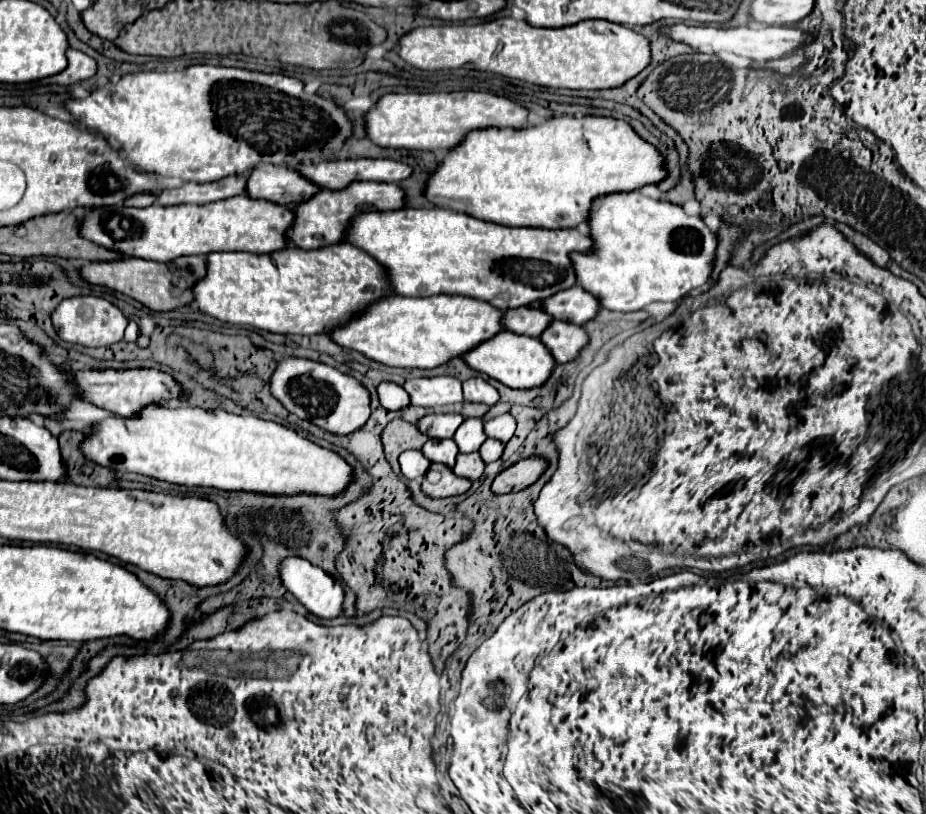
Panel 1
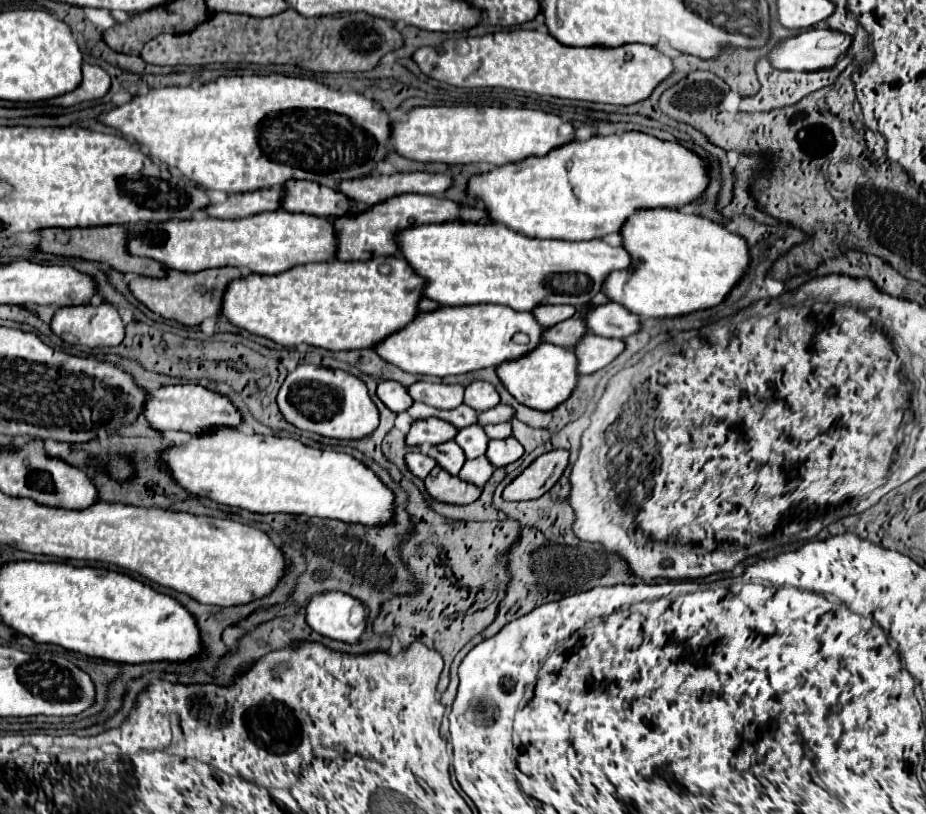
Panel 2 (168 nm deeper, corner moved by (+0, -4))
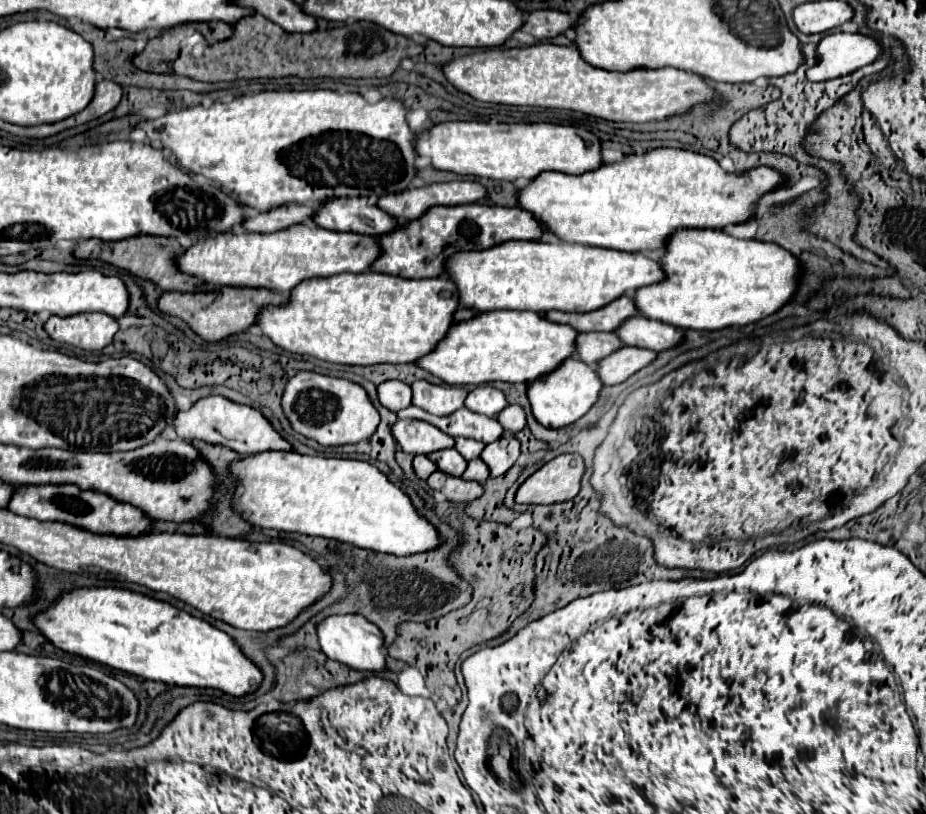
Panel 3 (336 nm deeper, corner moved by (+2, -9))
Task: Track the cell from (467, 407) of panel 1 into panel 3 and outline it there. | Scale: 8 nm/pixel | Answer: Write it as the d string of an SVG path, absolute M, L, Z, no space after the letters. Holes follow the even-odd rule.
M506 406L498 416L496 420L504 426L504 430L512 430L512 432L518 432L526 426L526 414L520 406Z

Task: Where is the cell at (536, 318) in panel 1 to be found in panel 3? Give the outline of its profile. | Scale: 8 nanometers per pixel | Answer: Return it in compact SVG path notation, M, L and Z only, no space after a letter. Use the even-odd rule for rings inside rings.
M580 332L578 334L578 354L586 364L594 364L624 344L612 332Z

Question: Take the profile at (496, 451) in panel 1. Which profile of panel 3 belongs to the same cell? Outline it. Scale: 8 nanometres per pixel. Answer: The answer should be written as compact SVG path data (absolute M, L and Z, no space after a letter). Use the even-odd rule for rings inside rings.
M502 436L500 440L488 444L480 458L486 462L486 466L490 468L490 476L500 476L504 474L506 470L510 470L516 460L518 460L518 454L520 454L520 442L514 438L514 436Z

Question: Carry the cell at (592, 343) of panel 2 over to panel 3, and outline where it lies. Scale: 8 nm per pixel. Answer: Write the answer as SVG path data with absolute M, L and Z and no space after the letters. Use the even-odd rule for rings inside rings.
M626 346L618 348L614 356L606 356L598 362L596 374L602 380L602 384L620 384L628 376L632 376L636 370L644 368L656 358L656 352L636 348L636 346Z

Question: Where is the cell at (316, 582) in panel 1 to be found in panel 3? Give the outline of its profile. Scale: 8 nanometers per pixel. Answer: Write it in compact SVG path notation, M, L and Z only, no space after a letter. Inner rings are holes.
M332 614L328 618L324 618L318 626L316 626L316 632L318 632L318 642L320 642L320 648L322 652L336 660L336 662L342 662L354 670L368 670L368 672L378 672L378 670L384 670L386 668L386 660L384 660L384 654L382 654L382 632L370 624L364 616L358 616L358 614Z

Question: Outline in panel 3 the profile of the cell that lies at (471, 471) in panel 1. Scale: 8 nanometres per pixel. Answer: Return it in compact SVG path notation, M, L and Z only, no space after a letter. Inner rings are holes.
M480 458L470 460L466 472L462 474L464 480L474 480L474 482L478 482L478 484L484 484L488 476L490 476L490 470L488 470L488 466L486 466Z

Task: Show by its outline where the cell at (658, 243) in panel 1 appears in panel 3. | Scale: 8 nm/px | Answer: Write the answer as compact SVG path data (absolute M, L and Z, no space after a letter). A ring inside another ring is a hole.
M690 228L674 232L674 236L666 240L660 268L666 272L666 280L638 288L638 292L632 296L636 310L646 318L690 330L722 330L728 326L746 326L770 316L792 298L796 290L796 278L800 274L798 260L784 248L760 240L740 240L712 228Z

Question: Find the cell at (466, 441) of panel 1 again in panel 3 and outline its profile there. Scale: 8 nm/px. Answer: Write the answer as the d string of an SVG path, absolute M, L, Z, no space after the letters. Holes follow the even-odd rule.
M456 438L456 450L466 458L466 460L474 460L480 456L480 452L484 450L486 444L478 442L478 440L472 440L472 438Z

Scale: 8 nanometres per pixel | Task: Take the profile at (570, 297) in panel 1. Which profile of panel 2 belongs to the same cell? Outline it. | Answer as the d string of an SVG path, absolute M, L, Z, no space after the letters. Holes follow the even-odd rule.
M606 303L594 309L588 309L584 315L588 329L594 335L602 337L614 337L614 339L624 339L642 329L642 317L636 313L630 313L626 307L618 303Z

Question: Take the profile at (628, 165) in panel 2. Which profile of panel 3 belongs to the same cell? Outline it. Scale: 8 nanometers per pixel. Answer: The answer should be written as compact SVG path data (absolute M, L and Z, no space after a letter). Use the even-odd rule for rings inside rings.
M654 148L644 154L624 154L622 160L602 164L594 172L582 176L562 176L562 172L542 172L538 180L516 192L518 206L534 214L542 222L544 232L554 234L562 242L576 242L584 246L602 246L624 252L660 250L666 238L678 228L722 228L740 224L750 218L752 204L766 192L782 186L784 176L772 168L754 168L746 174L726 174L720 164L704 154L682 148Z

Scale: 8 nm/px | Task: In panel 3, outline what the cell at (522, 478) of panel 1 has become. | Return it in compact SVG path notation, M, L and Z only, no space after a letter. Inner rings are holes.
M562 454L546 462L524 480L516 492L518 504L556 504L574 498L580 490L584 462L578 454Z

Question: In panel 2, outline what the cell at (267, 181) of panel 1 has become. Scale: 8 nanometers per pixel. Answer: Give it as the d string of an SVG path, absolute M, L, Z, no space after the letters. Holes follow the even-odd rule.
M286 183L284 187L284 209L290 213L338 219L352 215L344 209L346 201L350 199L344 193L318 183Z

